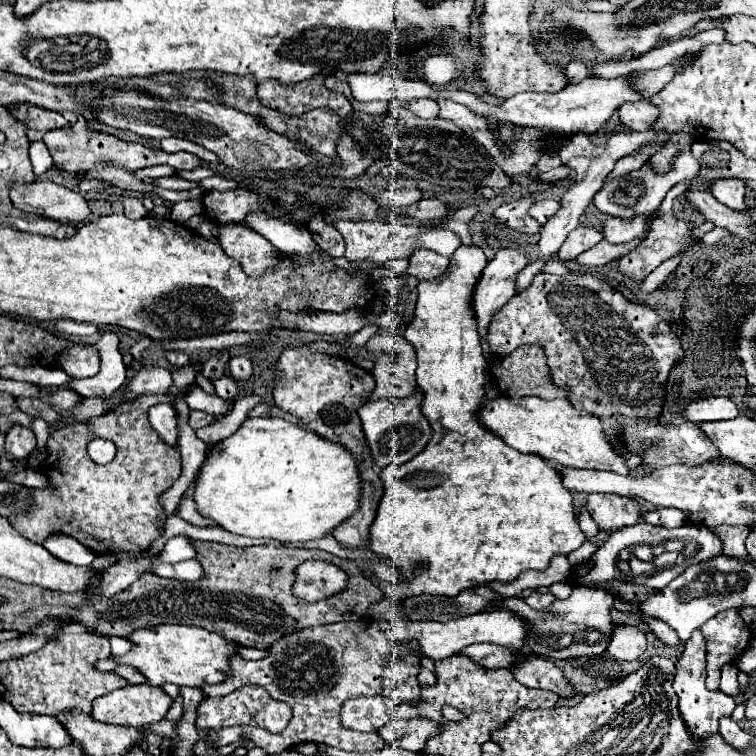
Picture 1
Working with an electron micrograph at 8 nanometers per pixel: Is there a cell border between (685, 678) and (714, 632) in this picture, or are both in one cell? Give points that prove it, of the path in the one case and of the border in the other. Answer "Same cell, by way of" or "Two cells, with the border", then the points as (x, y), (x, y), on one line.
Two cells, with the border (700, 628), (705, 637), (707, 651), (707, 679), (705, 684), (709, 690), (719, 690)

